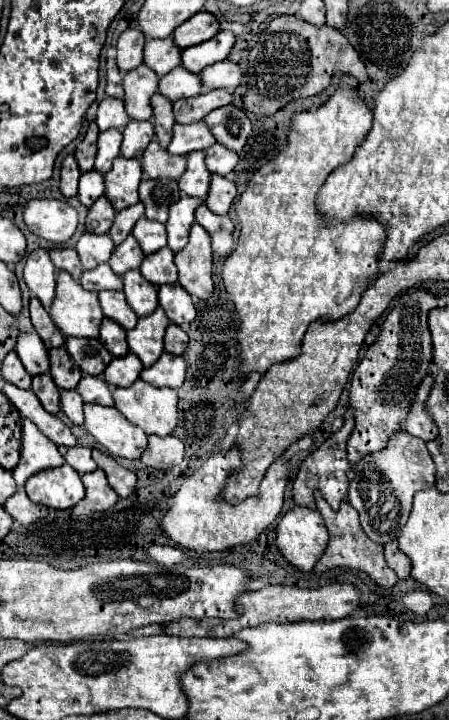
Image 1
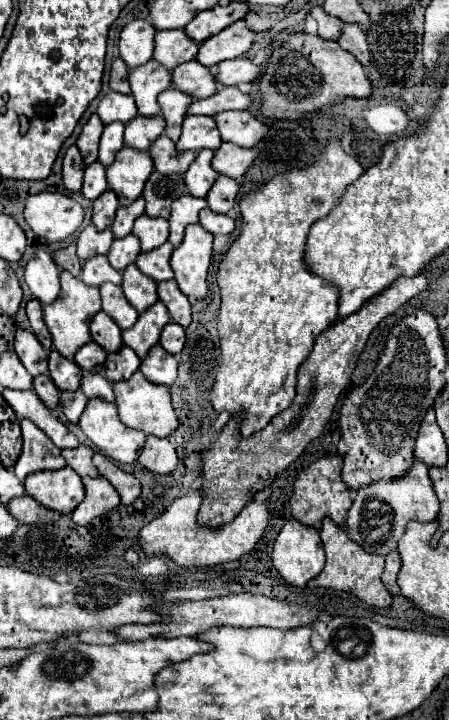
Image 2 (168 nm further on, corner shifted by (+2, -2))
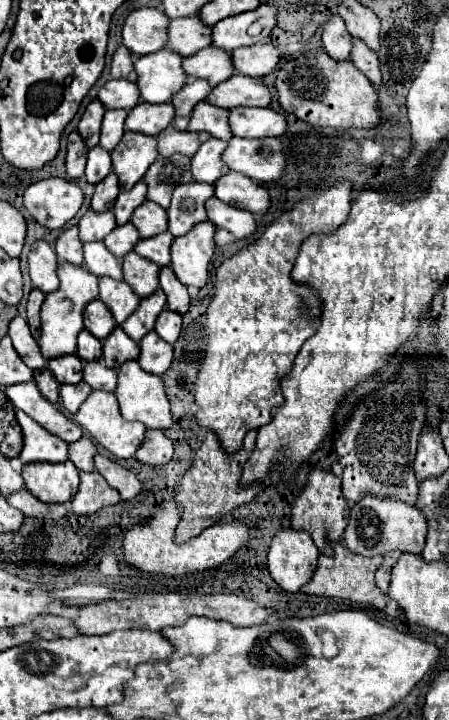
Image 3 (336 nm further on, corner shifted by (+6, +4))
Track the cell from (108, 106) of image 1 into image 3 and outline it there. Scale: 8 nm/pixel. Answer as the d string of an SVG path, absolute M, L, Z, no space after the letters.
M110 79L98 91L98 101L106 109L124 109L124 111L130 111L140 101L140 93L136 89L136 83L130 83L126 79Z

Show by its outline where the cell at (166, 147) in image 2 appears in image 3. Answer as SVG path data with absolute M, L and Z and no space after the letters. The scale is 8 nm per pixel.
M168 125L156 139L158 139L158 155L160 157L172 157L174 153L192 157L198 151L198 147L208 139L208 135L178 131L172 125Z

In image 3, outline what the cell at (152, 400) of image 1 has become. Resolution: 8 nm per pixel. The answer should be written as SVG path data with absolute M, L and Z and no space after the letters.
M126 361L118 371L118 387L116 397L120 405L120 413L126 421L140 421L148 429L168 429L172 425L172 413L170 403L164 393L164 381L162 377L156 377L152 373L144 373L138 365L138 361Z

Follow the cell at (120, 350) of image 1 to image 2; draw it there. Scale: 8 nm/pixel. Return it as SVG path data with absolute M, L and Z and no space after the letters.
M98 311L92 317L92 321L90 321L90 333L92 333L92 339L100 347L104 347L108 353L118 351L122 347L122 331L112 321L112 317L108 317L104 311Z

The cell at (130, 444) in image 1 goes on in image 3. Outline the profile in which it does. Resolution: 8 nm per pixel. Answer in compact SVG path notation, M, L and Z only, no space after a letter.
M92 391L88 395L88 399L80 405L78 413L74 415L74 421L80 423L80 427L94 439L98 441L104 449L108 449L114 457L134 457L136 449L140 447L140 443L144 441L144 431L146 427L140 425L138 421L124 421L120 411L118 411L118 401L114 393L108 391Z

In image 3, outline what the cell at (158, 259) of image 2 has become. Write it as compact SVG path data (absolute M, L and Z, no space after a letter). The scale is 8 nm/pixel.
M164 231L164 233L160 233L160 235L156 235L156 237L140 239L140 241L136 243L134 251L136 251L140 257L156 263L158 267L168 267L168 265L170 265L170 243L172 243L172 239L174 239L174 237L172 237L168 231Z

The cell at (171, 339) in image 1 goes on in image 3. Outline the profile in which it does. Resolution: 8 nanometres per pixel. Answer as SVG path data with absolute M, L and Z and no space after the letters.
M164 309L160 315L158 315L158 321L156 321L156 327L154 331L166 341L166 343L176 343L178 335L180 335L180 327L182 327L182 317L170 309Z

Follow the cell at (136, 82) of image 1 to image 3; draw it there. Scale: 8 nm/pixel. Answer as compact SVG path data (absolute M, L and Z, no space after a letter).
M166 47L158 53L138 57L134 63L138 73L138 91L146 103L168 103L170 97L186 83L182 57Z

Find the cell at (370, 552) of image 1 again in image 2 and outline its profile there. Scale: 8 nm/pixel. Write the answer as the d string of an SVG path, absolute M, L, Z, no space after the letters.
M328 517L322 521L320 537L322 537L324 553L326 553L326 567L322 569L322 573L316 579L312 579L308 583L308 587L310 589L314 589L314 587L328 587L330 589L332 587L336 591L346 591L346 593L356 595L366 605L390 607L392 595L386 591L386 587L380 581L380 575L384 571L384 557L366 553L358 543L348 539L348 535L346 535L346 531L342 527L332 523Z

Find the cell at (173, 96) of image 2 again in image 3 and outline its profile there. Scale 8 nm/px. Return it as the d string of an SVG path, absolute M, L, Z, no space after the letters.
M192 79L178 93L174 93L172 105L176 109L176 115L172 119L172 125L176 125L178 131L184 131L188 127L192 107L196 103L200 103L202 99L206 99L210 91L212 91L212 87L204 79Z

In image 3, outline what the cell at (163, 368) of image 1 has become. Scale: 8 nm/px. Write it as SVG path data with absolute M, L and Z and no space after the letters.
M152 331L140 341L140 357L138 363L144 371L154 375L164 375L172 363L172 345L160 341L160 337Z

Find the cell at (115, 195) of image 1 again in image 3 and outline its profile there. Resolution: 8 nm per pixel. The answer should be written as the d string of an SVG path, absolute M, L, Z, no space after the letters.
M126 131L112 155L112 171L118 175L120 191L130 191L156 159L156 137Z

